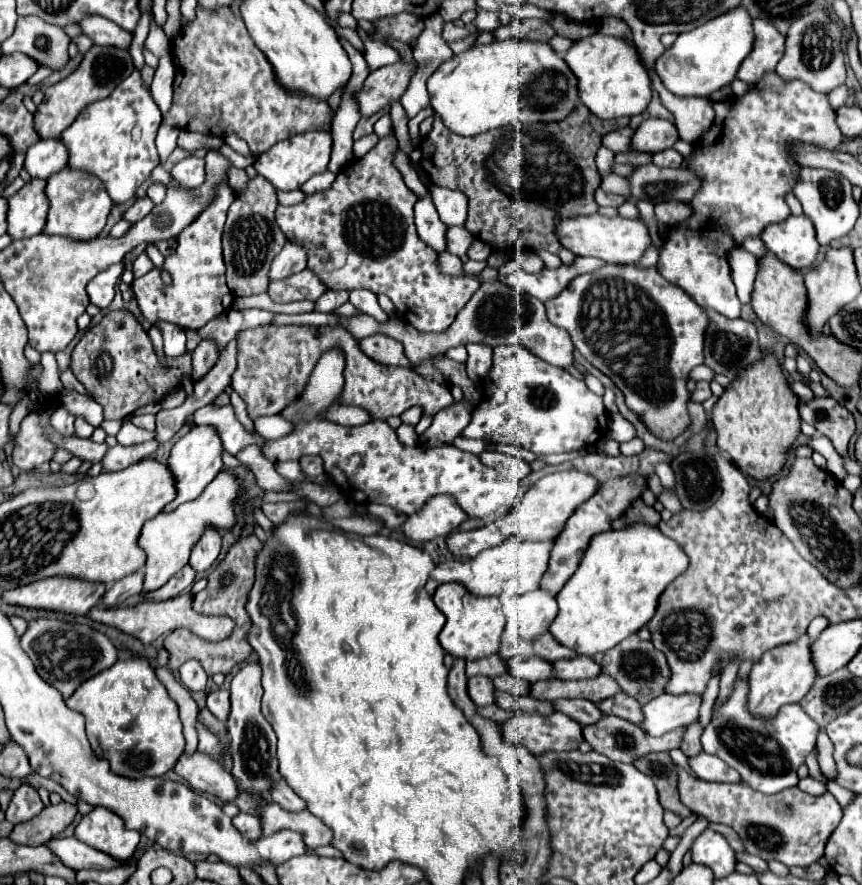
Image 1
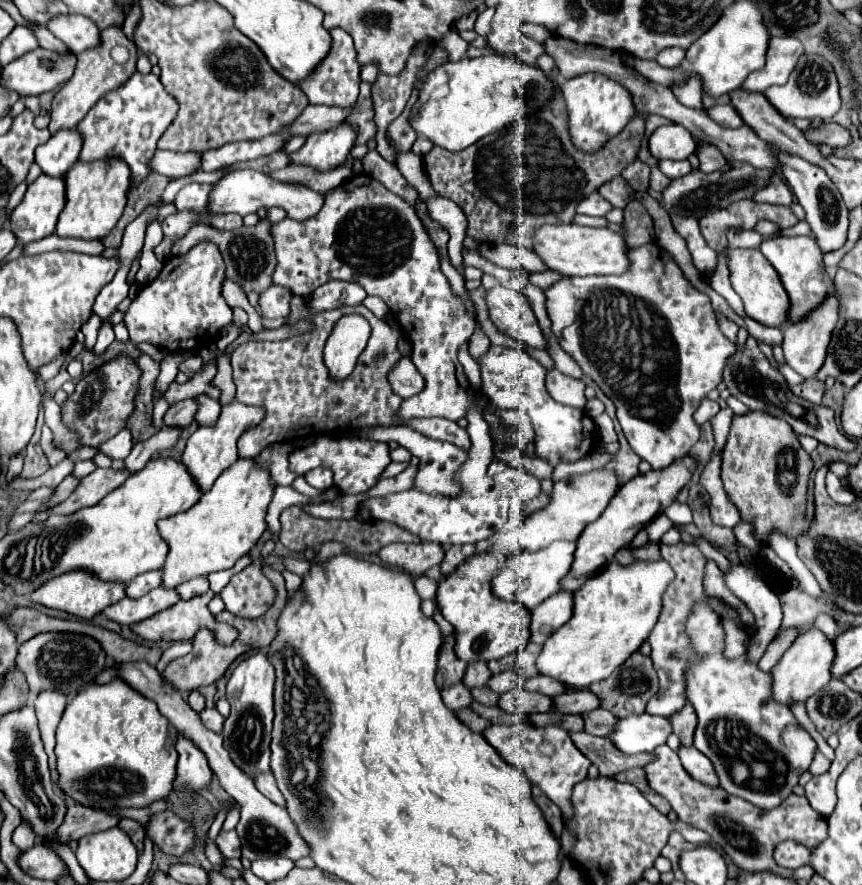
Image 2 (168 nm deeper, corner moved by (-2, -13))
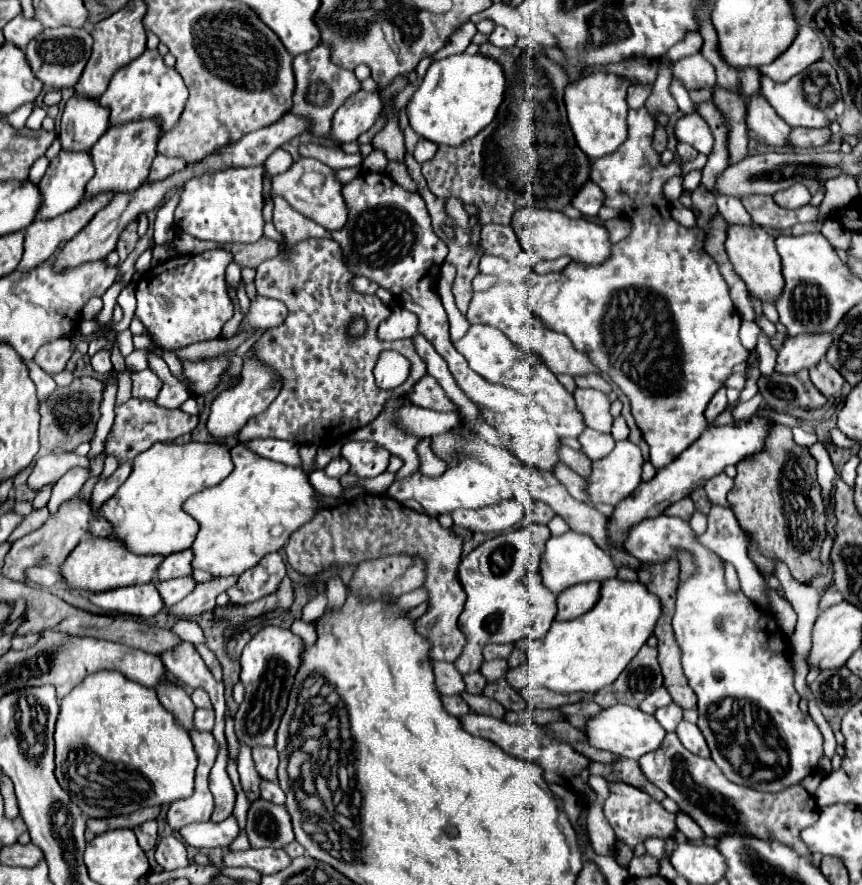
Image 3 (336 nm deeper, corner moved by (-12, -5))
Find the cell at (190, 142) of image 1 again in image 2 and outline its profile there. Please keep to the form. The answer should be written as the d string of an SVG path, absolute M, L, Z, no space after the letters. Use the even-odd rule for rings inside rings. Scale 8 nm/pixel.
M156 150L152 160L150 160L150 174L162 174L168 178L182 178L190 168L194 168L194 160L198 160L200 154L192 152L186 156L178 156L178 152L166 152L166 150Z

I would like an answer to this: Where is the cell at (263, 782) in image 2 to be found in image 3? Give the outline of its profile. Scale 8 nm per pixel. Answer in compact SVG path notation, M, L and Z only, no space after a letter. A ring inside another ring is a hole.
M252 748L252 758L256 764L256 772L262 780L278 782L276 768L278 768L278 752L274 748Z

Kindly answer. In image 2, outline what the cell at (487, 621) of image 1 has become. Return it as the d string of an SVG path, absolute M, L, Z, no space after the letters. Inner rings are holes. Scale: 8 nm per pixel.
M482 552L482 554L474 554L470 558L466 558L452 574L444 576L438 584L438 604L440 610L444 614L444 618L454 626L454 634L456 634L456 656L464 662L472 662L472 660L498 660L506 654L512 652L520 652L528 642L530 642L530 612L524 608L524 604L520 602L506 602L500 600L492 594L490 588L490 580L502 570L506 556L502 552Z

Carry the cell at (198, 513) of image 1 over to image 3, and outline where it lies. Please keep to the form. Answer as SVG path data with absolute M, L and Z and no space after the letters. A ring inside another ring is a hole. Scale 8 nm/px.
M240 442L230 454L234 462L232 474L184 504L184 512L200 526L190 546L194 552L192 570L204 570L212 576L238 576L256 566L262 556L278 552L290 534L312 520L320 508L314 502L316 490L310 486L308 474L304 474L302 468L256 456Z

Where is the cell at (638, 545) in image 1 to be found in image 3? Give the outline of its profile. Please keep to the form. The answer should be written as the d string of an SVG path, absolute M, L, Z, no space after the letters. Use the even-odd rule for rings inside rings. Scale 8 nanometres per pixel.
M620 578L604 580L600 588L600 598L594 604L594 608L574 620L566 622L554 622L548 630L548 634L542 640L542 646L534 648L528 646L528 664L534 670L536 682L554 690L554 692L596 692L608 684L612 684L618 674L628 666L628 662L636 656L636 652L646 644L646 640L652 636L656 620L660 618L660 598L652 592L648 592L646 584L640 584L640 580L628 582Z

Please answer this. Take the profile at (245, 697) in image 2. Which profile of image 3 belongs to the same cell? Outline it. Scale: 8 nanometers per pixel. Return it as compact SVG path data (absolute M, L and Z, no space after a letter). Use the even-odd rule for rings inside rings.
M266 626L262 628L244 648L240 656L240 682L244 684L244 702L240 704L238 712L234 714L234 730L240 742L248 748L256 746L274 746L274 736L280 724L280 718L286 710L288 692L294 682L294 674L300 666L300 652L302 640L294 636L286 628Z

